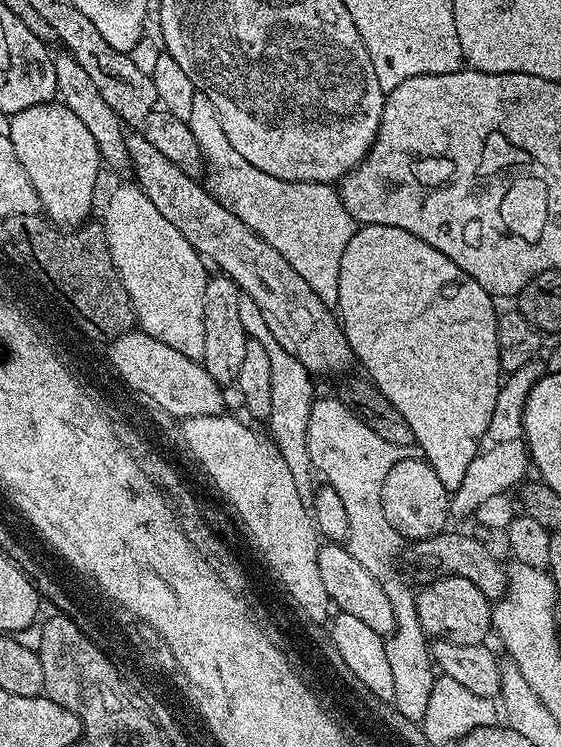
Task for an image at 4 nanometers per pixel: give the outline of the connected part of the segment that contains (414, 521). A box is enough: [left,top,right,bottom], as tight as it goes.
[382,458,450,542]

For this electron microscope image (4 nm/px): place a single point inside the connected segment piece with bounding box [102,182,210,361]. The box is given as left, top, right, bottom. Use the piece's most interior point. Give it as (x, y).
(165, 277)

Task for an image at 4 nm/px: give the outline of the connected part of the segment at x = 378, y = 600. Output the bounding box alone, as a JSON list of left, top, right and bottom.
[318,542,395,638]

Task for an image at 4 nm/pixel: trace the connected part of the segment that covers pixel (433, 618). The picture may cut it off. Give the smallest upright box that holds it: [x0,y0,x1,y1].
[416,576,493,646]

